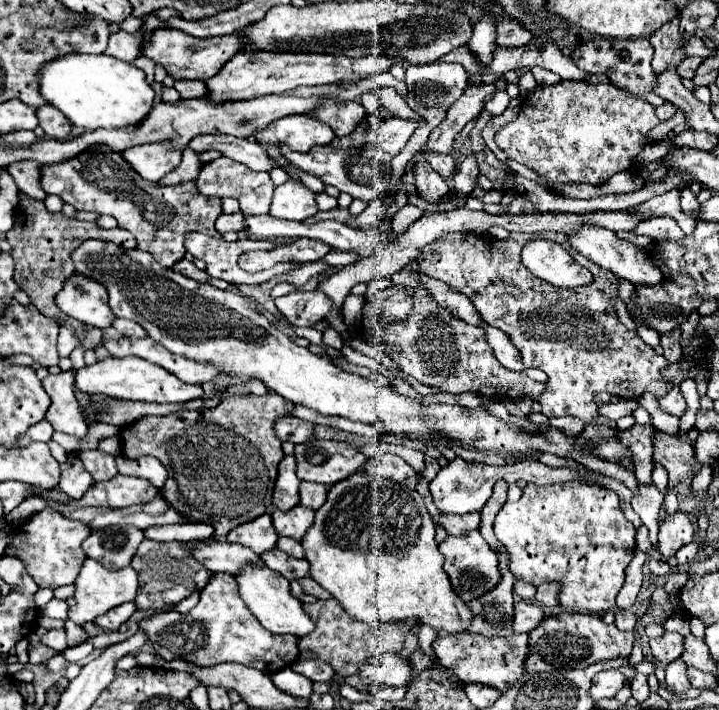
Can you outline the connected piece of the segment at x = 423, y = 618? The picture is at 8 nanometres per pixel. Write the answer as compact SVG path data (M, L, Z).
M360 469L346 481L340 481L330 487L328 501L322 509L316 511L314 527L308 529L302 539L306 559L310 561L310 577L324 587L342 609L356 621L374 625L374 623L392 623L414 619L420 625L430 625L436 631L462 633L470 627L474 613L468 603L464 603L452 589L446 571L442 569L444 557L438 551L434 541L436 525L428 515L424 501L418 493L410 493L404 485L366 477L366 471Z

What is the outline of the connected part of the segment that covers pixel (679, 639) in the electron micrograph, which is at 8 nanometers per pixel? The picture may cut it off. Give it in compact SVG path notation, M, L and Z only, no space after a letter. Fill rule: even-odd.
M664 633L664 637L660 639L652 639L650 641L652 647L652 655L660 661L660 663L670 663L680 659L682 651L684 651L684 637L678 633Z

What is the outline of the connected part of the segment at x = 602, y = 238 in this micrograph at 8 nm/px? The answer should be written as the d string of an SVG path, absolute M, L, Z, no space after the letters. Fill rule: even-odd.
M586 227L586 229L580 229L578 233L570 235L568 239L570 239L570 245L576 251L580 251L584 257L588 257L592 263L596 263L602 269L612 271L614 275L618 275L620 279L630 281L632 285L646 285L648 287L648 285L658 285L664 279L662 271L652 263L646 249L640 249L634 243L618 239L616 233L610 233L608 229L590 229L590 227Z

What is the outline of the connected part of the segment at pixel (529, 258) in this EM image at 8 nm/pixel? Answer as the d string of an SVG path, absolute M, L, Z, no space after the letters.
M551 240L527 243L522 249L521 260L533 275L558 287L578 287L592 281L592 273Z

